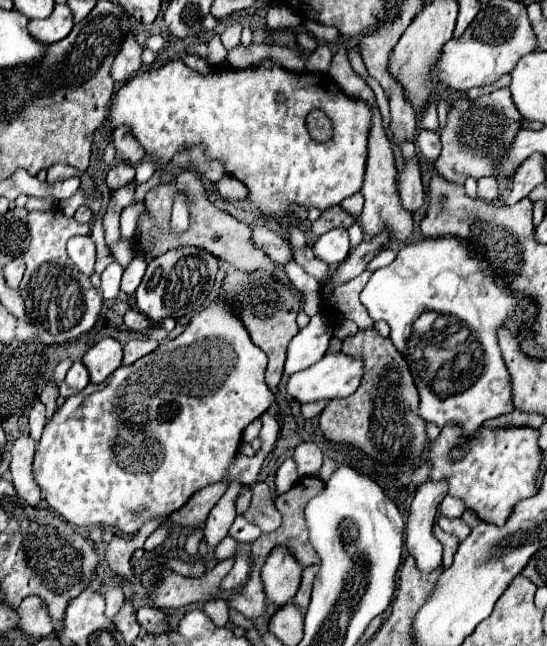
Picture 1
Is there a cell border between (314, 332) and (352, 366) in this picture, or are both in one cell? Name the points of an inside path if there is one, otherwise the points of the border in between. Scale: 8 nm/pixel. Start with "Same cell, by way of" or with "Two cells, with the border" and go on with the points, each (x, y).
Two cells, with the border (290, 376), (293, 373), (297, 373), (297, 371), (314, 365), (328, 352)

